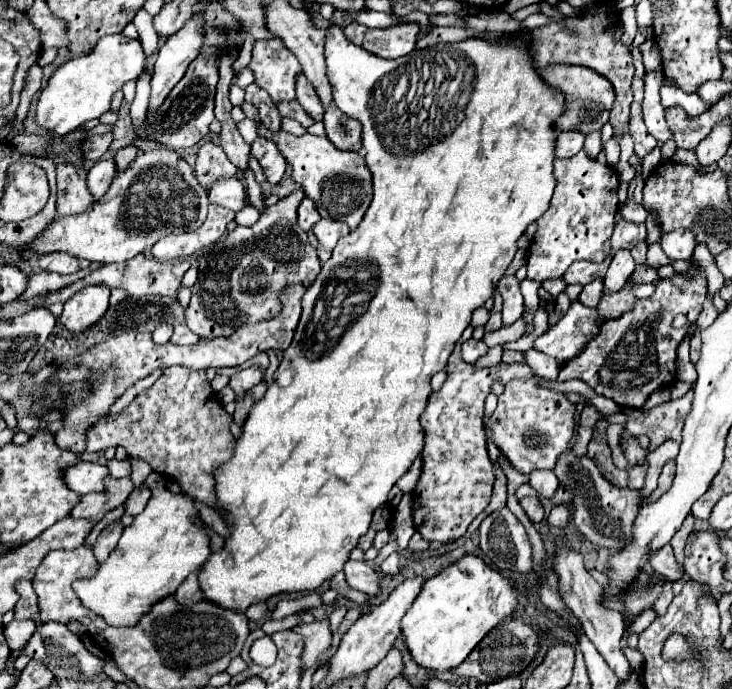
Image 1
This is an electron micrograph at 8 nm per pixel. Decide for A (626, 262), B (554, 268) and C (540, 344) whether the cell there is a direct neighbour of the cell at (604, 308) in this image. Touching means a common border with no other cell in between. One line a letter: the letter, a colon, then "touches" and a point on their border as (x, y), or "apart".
A: touches (618, 290)
B: apart
C: touches (598, 314)

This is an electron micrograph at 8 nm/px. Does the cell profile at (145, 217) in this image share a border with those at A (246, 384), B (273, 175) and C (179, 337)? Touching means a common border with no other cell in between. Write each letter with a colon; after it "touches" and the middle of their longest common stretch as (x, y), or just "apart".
A: apart
B: apart
C: apart

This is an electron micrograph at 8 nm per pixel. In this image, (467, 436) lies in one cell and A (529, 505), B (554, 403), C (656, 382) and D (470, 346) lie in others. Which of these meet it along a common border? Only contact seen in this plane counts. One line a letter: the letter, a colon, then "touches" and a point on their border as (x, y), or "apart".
A: apart
B: touches (535, 384)
C: touches (592, 389)
D: touches (461, 355)

